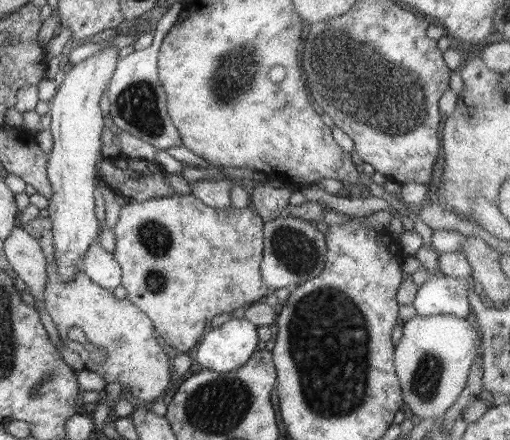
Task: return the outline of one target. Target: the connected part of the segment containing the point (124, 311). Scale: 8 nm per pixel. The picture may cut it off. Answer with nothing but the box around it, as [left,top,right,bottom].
[21,217,171,404]

